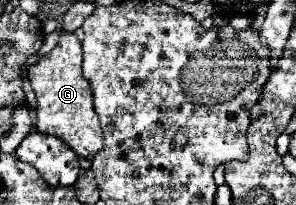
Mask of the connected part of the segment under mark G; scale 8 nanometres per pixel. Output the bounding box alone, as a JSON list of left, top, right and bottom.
[27,32,103,158]

